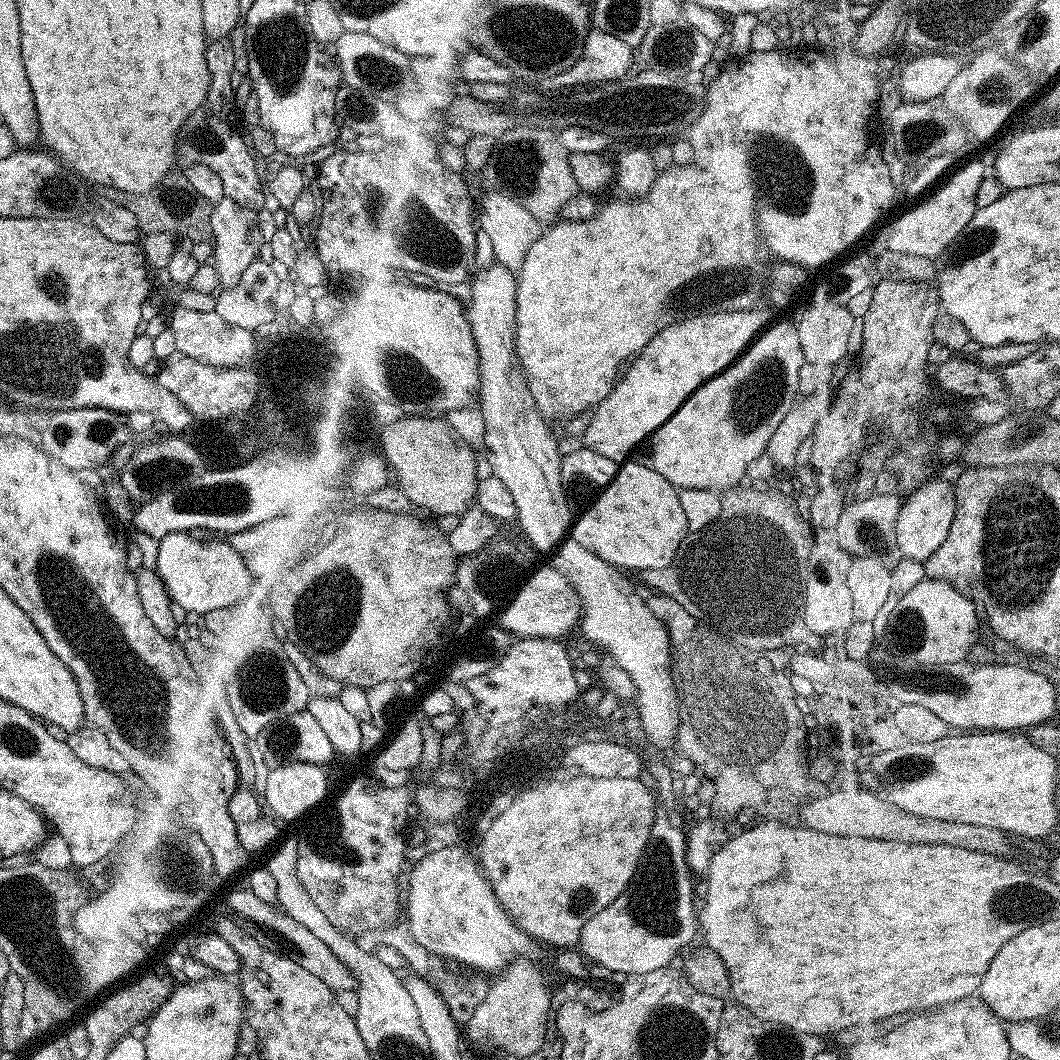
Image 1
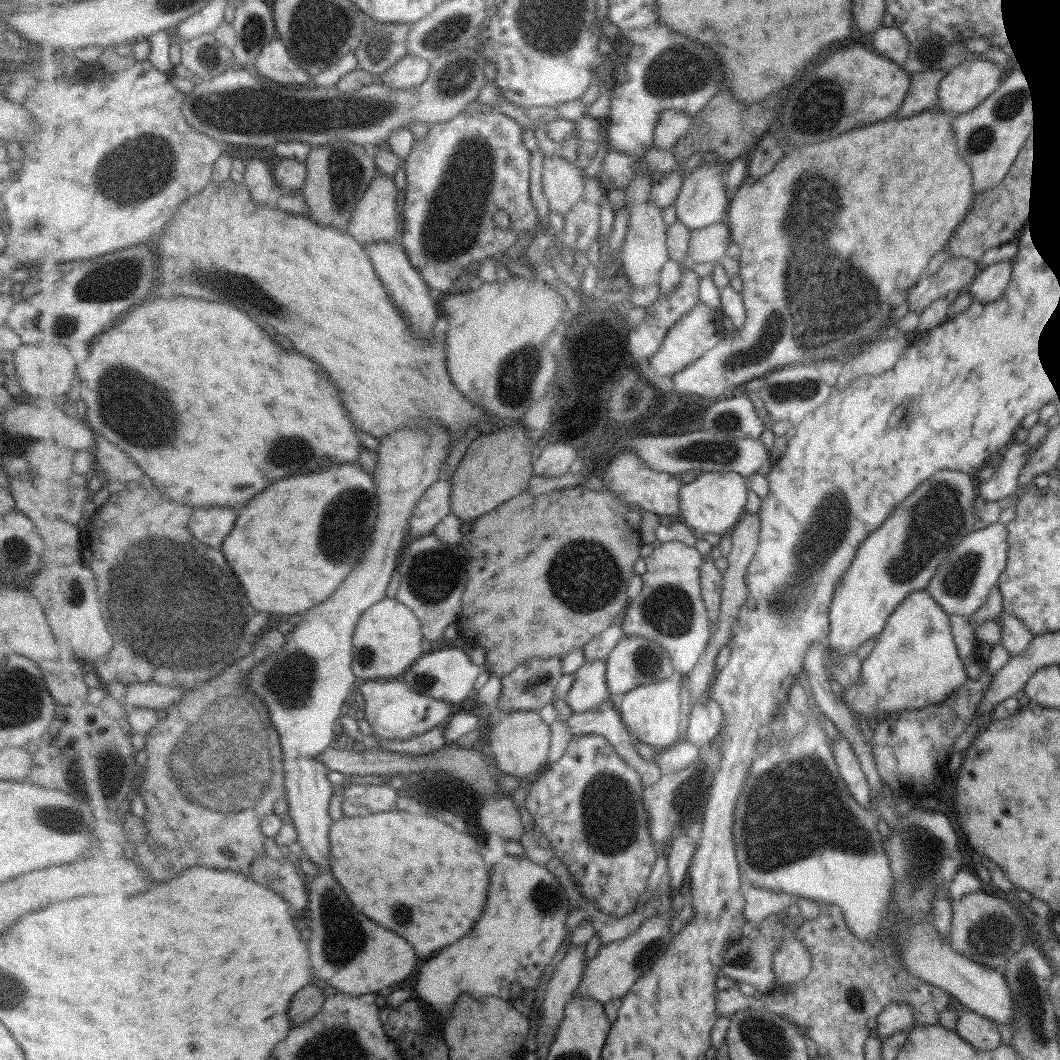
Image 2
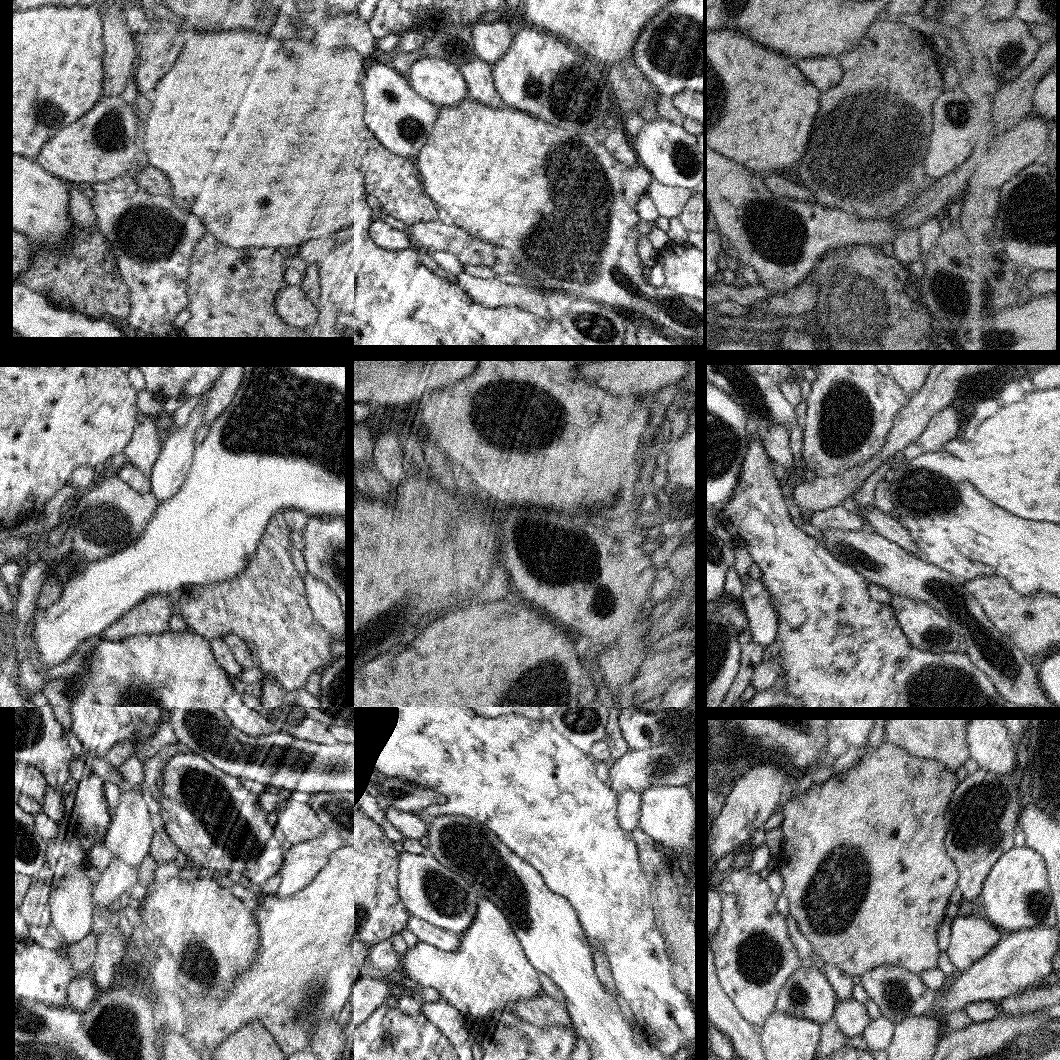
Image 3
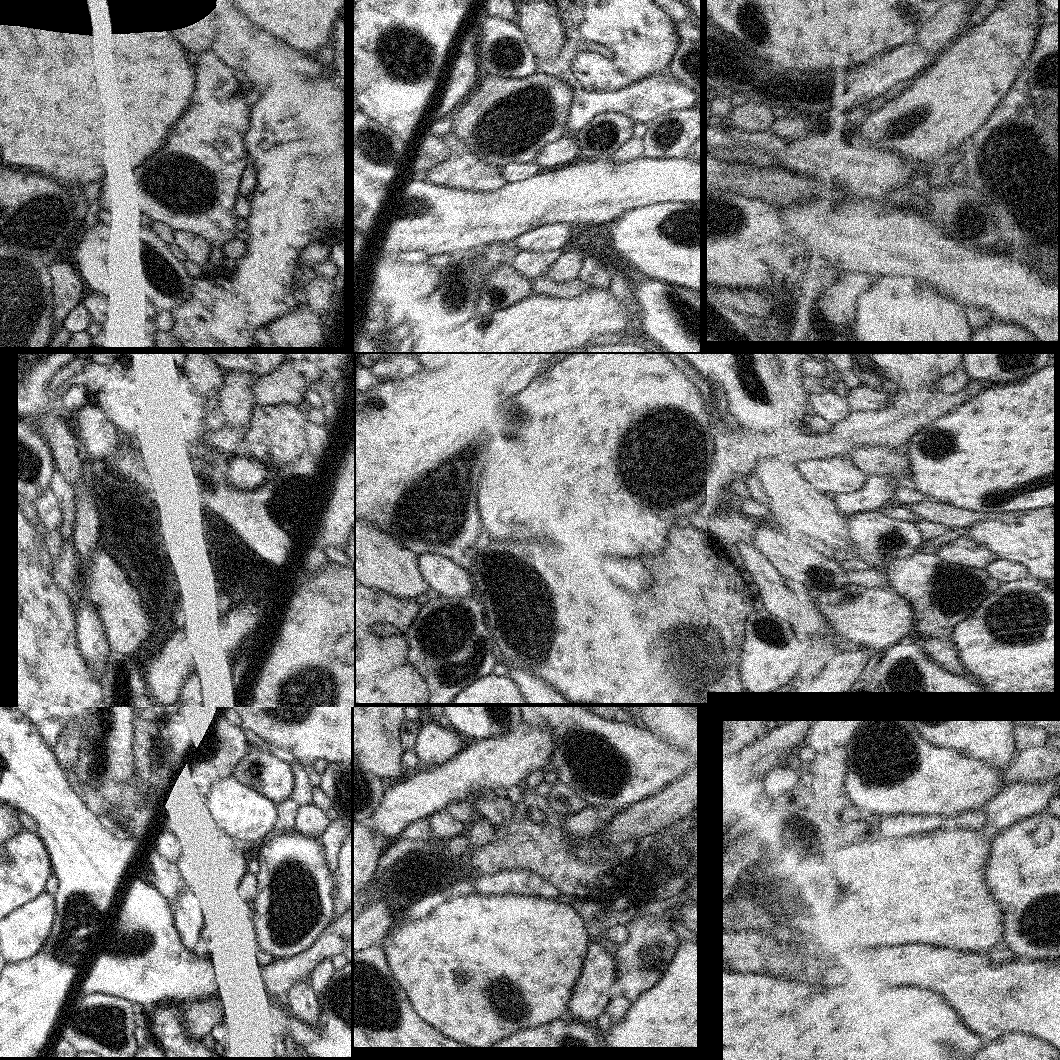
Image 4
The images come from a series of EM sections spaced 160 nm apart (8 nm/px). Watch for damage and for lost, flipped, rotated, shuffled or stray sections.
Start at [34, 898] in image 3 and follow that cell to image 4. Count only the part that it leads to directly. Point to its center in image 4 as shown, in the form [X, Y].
[204, 372]

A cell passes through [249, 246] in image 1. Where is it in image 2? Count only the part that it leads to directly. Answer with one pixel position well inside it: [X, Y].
[643, 253]

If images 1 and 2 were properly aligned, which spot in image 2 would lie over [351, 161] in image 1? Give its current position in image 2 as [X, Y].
[478, 127]

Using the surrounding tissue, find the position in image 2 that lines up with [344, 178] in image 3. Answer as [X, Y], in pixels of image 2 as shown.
[119, 1037]

